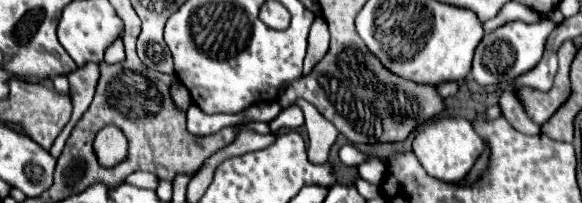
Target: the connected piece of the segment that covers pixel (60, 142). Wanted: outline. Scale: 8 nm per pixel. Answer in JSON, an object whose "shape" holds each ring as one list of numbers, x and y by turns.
{"shape":[[86,63,84,67,76,67,76,71,72,71,68,75,68,79,70,79,70,97,72,97,74,111,72,111,72,119,68,121,68,125,62,129,62,133,56,137,54,145,50,147,50,153,54,157,58,157,62,153,62,147,64,147,66,139,70,137,70,131,80,121,84,111,90,107,98,77,100,77,100,69,98,69,96,63]]}

